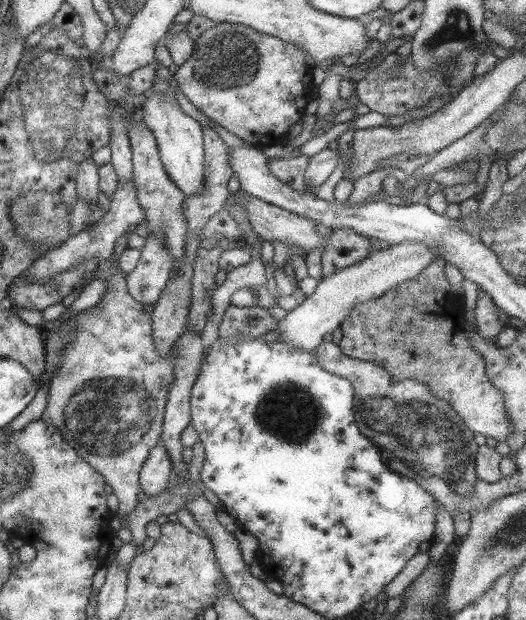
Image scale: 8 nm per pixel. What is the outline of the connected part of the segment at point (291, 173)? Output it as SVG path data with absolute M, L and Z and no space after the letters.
M287 156L285 158L269 158L268 165L272 173L283 183L297 192L309 191L306 187L305 173L309 164L309 156Z

